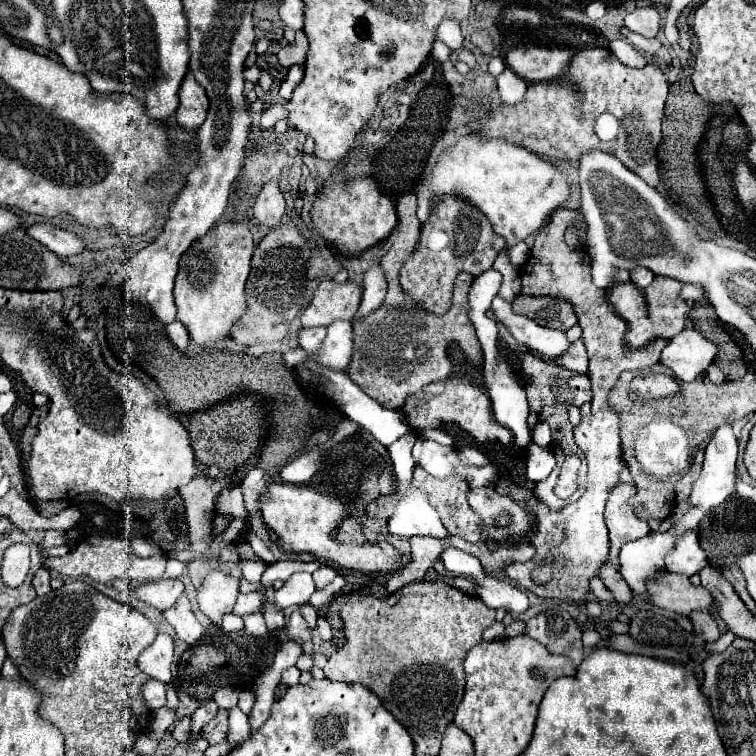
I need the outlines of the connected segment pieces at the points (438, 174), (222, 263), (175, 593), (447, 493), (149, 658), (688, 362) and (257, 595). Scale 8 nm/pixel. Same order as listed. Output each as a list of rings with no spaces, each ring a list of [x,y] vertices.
[[[467,134],[457,144],[447,148],[445,154],[441,154],[429,178],[425,184],[421,184],[421,190],[417,192],[417,218],[425,223],[433,202],[443,194],[457,194],[485,212],[493,224],[493,230],[507,242],[503,252],[495,258],[493,268],[503,274],[499,296],[513,302],[515,296],[521,294],[521,278],[515,274],[507,252],[511,246],[537,232],[539,224],[549,222],[553,212],[569,200],[571,184],[573,182],[555,164],[545,162],[521,146],[505,140],[487,140],[477,134]]]
[[[227,222],[211,228],[185,252],[175,280],[175,304],[177,320],[187,328],[195,348],[215,348],[219,342],[231,338],[235,322],[247,310],[245,282],[249,276],[251,254],[253,238],[241,222]]]
[[[163,578],[163,580],[141,584],[135,592],[137,592],[139,600],[151,604],[157,610],[165,610],[171,604],[175,604],[175,600],[181,596],[183,582],[173,580],[173,578]]]
[[[415,468],[415,478],[431,480],[429,502],[439,512],[443,526],[451,536],[461,536],[467,542],[477,542],[481,536],[479,516],[467,504],[467,486],[459,480],[439,480],[421,468]]]
[[[157,634],[157,638],[139,654],[137,666],[159,682],[171,682],[173,640],[169,634]]]
[[[683,330],[663,350],[661,364],[671,368],[681,382],[691,382],[715,360],[717,346],[697,330]]]
[[[251,592],[251,594],[239,594],[237,596],[237,604],[235,604],[233,612],[239,616],[245,616],[257,608],[261,608],[261,592]]]

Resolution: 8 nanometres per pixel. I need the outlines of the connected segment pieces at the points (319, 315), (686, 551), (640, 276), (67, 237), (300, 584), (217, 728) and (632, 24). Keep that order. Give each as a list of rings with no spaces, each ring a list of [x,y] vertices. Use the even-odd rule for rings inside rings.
[[[323,280],[313,292],[301,322],[303,326],[329,326],[335,320],[353,320],[359,302],[361,288],[355,282],[337,284],[333,280]]]
[[[691,530],[667,554],[667,570],[675,572],[675,574],[693,576],[703,566],[707,566],[707,556],[705,556],[705,552],[701,550],[701,546],[697,542],[697,534]]]
[[[635,268],[635,270],[631,272],[633,284],[635,284],[637,288],[641,288],[641,290],[645,290],[645,288],[653,282],[653,278],[655,278],[655,274],[653,274],[651,270],[645,270],[645,268]]]
[[[45,222],[33,224],[33,226],[29,226],[29,236],[33,240],[41,242],[43,246],[47,246],[57,256],[73,256],[73,254],[79,254],[85,250],[83,240],[77,234],[57,228],[53,224],[45,224]]]
[[[297,572],[293,574],[283,588],[275,590],[275,606],[283,612],[297,608],[301,604],[307,604],[311,594],[315,592],[315,584],[309,572]]]
[[[219,710],[215,718],[201,728],[201,738],[205,738],[209,744],[217,744],[227,738],[227,710]]]
[[[641,6],[625,16],[625,26],[645,38],[655,38],[661,26],[661,16],[655,6]]]

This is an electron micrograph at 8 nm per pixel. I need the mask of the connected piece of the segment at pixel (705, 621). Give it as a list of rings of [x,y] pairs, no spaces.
[[[693,612],[689,618],[691,618],[697,634],[705,642],[715,642],[721,636],[721,630],[717,628],[717,622],[713,620],[713,616],[709,612]]]

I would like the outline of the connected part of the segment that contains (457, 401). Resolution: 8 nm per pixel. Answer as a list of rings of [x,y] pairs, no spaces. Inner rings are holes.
[[[451,378],[447,384],[447,390],[429,402],[417,402],[417,394],[409,396],[403,412],[407,416],[409,426],[413,426],[413,428],[421,428],[421,430],[423,428],[439,428],[445,422],[455,422],[455,424],[463,426],[463,430],[467,430],[477,442],[500,442],[505,446],[510,446],[513,441],[512,433],[505,430],[503,426],[499,426],[497,420],[493,418],[491,402],[487,400],[487,394],[463,378]],[[475,420],[479,420],[477,422],[479,428],[499,428],[499,430],[475,430]]]

